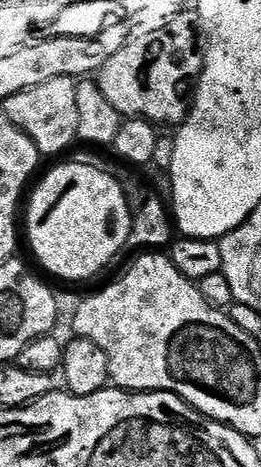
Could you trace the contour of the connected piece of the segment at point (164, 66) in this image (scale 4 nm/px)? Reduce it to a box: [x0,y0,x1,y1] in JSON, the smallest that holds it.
[94,27,204,125]

